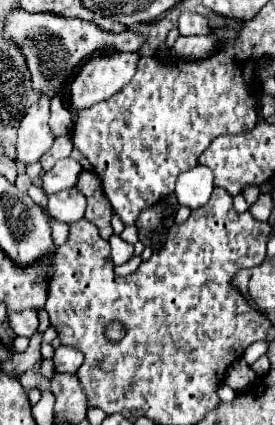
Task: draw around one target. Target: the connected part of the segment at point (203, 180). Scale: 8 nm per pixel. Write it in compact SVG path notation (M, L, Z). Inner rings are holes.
M196 166L196 168L180 174L180 178L176 182L176 190L174 190L178 204L188 206L190 210L204 206L214 190L212 180L214 180L214 174L206 166Z

